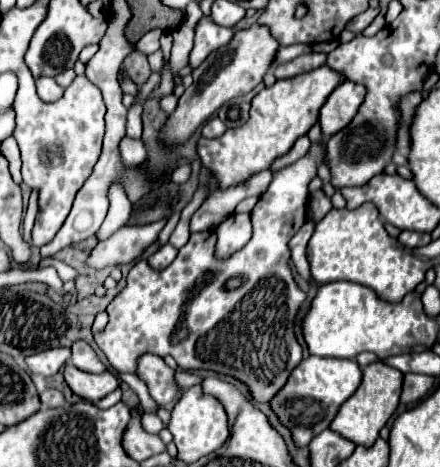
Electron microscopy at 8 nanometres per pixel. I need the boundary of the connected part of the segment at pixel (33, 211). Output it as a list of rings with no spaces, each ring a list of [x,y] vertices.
[[[33,190],[23,222],[23,238],[26,242],[31,242],[31,232],[38,214],[38,191]]]

